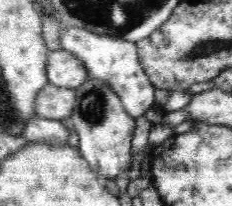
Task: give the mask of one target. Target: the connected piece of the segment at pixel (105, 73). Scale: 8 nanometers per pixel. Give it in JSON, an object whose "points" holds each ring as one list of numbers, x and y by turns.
{"points":[[61,26,61,48,73,53,86,68,90,78,101,79,121,100,127,114,135,120,143,117,148,109,154,107,156,88,150,83,139,62,136,43,119,37,101,36,85,29]]}

